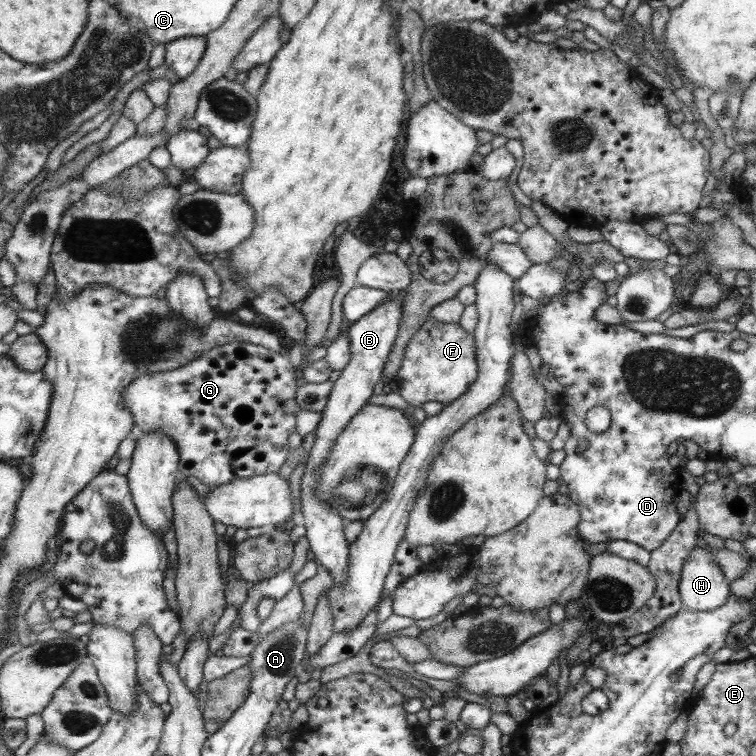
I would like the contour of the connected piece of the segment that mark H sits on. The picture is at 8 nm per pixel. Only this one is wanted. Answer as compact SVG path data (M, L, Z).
M691 548L683 563L678 592L686 611L711 611L726 604L730 591L709 549Z

